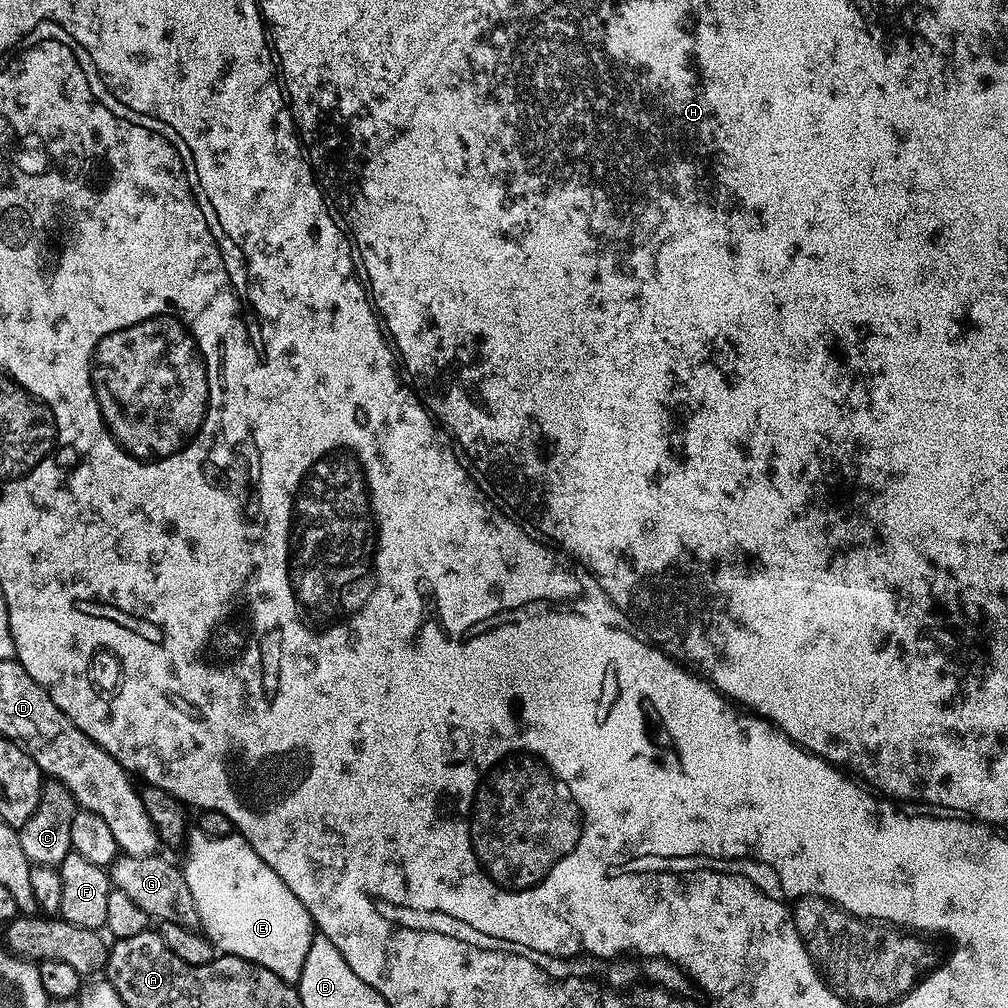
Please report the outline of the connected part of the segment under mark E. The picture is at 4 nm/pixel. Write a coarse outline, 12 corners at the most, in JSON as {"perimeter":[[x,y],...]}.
{"perimeter":[[187,834],[182,871],[225,955],[297,985],[315,920],[242,835]]}

